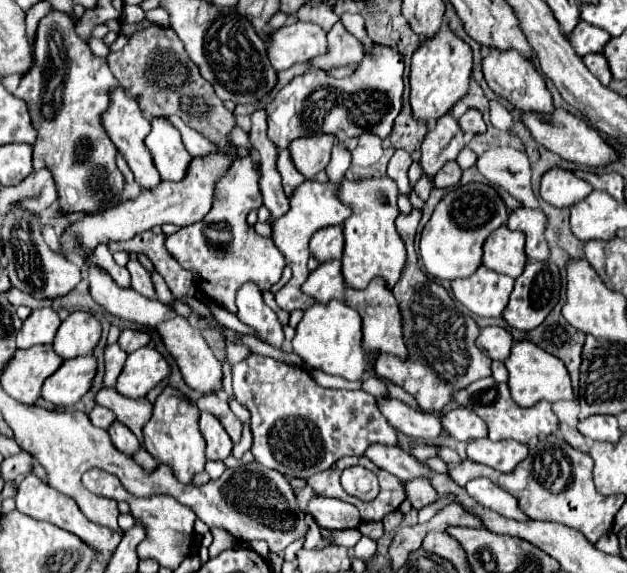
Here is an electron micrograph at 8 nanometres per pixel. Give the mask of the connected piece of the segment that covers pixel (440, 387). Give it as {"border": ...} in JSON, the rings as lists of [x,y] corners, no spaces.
{"border":[[[413,207],[411,213],[399,213],[397,217],[397,231],[407,247],[407,263],[401,279],[393,287],[393,295],[401,309],[403,341],[409,349],[409,359],[399,361],[398,357],[383,354],[375,363],[375,371],[411,393],[421,409],[441,411],[451,401],[451,393],[455,389],[491,375],[491,359],[475,347],[475,339],[479,335],[477,323],[469,315],[463,315],[449,293],[435,281],[429,281],[419,269],[413,245],[419,221],[421,209],[417,207]]]}

